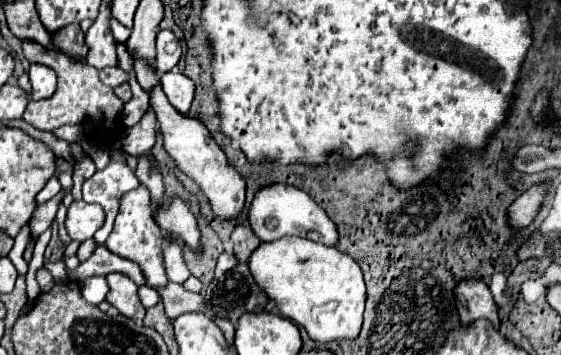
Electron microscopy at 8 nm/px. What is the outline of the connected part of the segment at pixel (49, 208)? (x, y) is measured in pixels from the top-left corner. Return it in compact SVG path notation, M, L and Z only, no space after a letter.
M63 191L57 193L51 201L47 201L45 205L39 205L29 221L31 225L31 233L33 233L33 243L39 239L41 233L45 233L49 229L49 225L53 223L55 219L55 213L57 213L57 207L59 207L59 201L63 199Z

